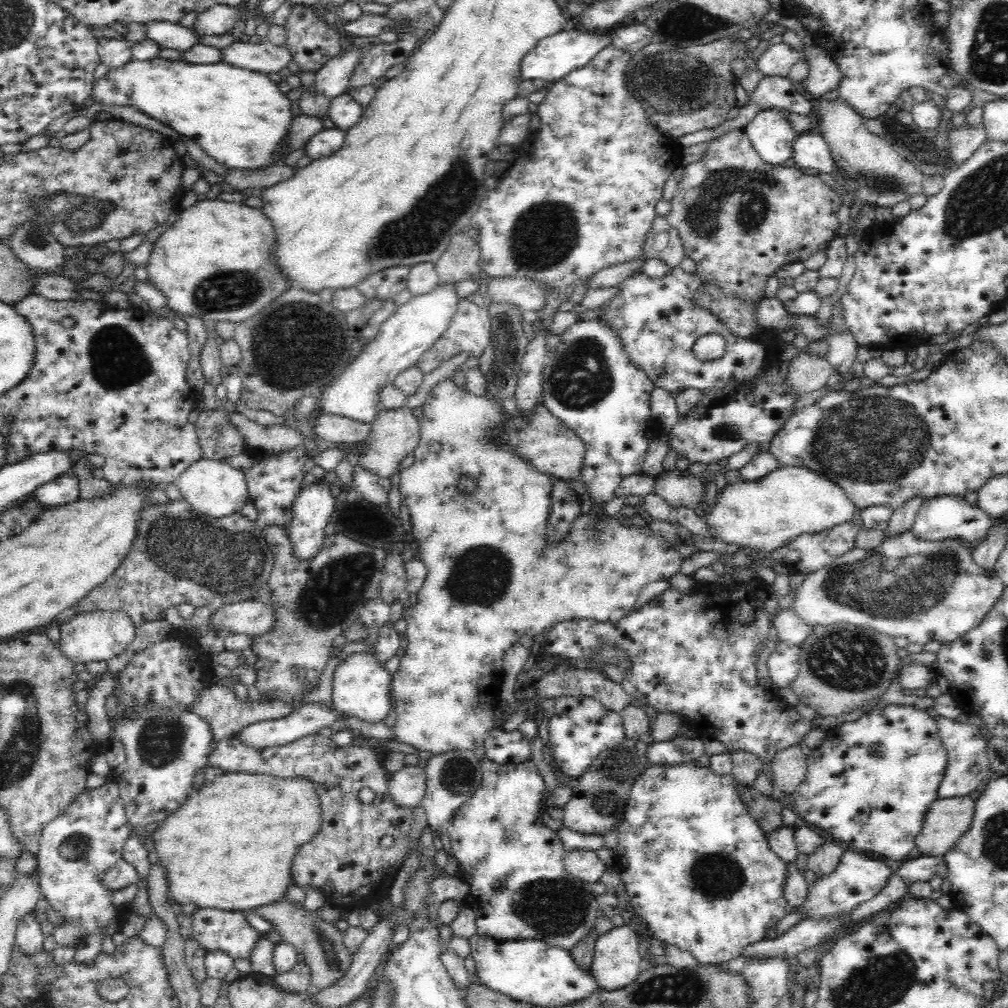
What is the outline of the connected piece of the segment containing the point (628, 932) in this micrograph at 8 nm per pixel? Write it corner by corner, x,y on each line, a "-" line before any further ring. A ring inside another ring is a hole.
627,924
615,926
610,931
600,935
594,942
590,973
596,979
598,988
602,991
615,991
632,984
643,969
642,954
639,950
639,940
634,928

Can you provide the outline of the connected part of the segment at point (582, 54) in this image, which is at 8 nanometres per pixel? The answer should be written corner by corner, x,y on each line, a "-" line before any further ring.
569,26
566,30
546,36
546,38
539,39
536,46
532,50
528,50
522,60
520,60
520,80
546,80
547,85
561,79
562,76
585,66
590,62
602,48
606,48
610,42
610,31
605,32
588,32
580,28

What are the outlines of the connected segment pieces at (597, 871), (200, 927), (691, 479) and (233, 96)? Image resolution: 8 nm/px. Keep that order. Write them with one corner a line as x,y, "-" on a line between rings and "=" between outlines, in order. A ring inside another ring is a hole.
586,848
565,851
563,863
569,875
590,885
597,883
607,868
593,850
=
197,908
190,919
190,938
196,940
206,952
222,950
234,960
248,958
258,940
259,932
250,927
243,911
=
676,469
672,473
656,477
653,492
661,496
672,508
692,508
700,504
700,498
706,492
706,484
690,473
683,474
=
130,58
124,66
110,68
93,83
93,96
102,107
114,106
123,110
140,111
154,120
173,128
178,134
197,142
204,152
224,165
226,169
254,170
278,162
276,152
287,146
286,138
292,114
290,103
271,78
252,69
238,68
220,61
218,63
196,63
164,59
136,60

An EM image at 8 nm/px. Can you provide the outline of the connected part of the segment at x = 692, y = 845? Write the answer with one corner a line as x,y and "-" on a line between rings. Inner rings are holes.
696,762
678,765
654,765
636,777
629,790
627,807
622,824
615,831
617,833
617,847
612,866
625,884
626,892
632,902
633,912
655,938
666,945
676,946
680,950
688,951
702,965
724,966
731,958
738,957
742,950
758,940
764,939
764,932
774,929
776,922
784,918
788,912
787,901
782,892
786,881
786,862
784,862
766,842
766,835
754,817
749,815
745,804
738,797
734,789
733,775
722,776
711,771
710,768
700,768

